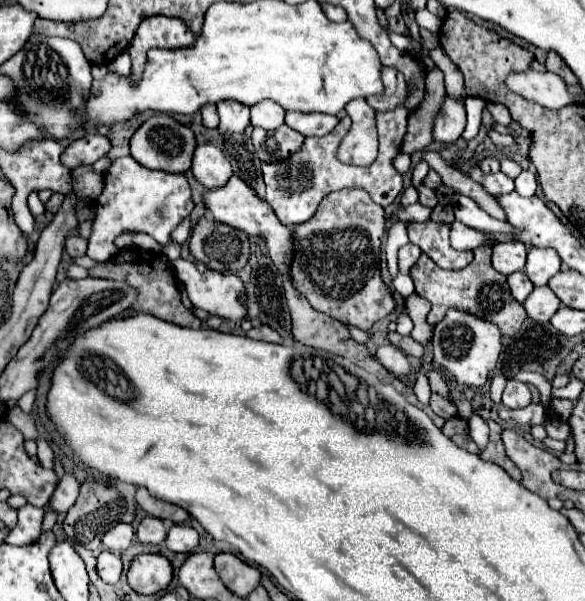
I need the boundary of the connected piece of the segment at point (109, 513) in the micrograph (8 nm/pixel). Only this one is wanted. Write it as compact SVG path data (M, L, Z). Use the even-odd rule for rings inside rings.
M84 481L80 497L74 507L66 513L64 531L68 535L70 543L78 543L90 551L100 551L102 547L102 535L118 525L118 523L132 523L136 519L136 487L126 485L122 481L112 481L110 485L102 485L96 481Z

